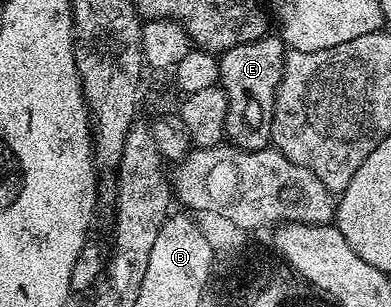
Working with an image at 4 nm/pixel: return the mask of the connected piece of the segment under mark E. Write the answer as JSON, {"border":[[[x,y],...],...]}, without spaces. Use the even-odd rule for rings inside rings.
{"border":[[[267,35],[259,41],[240,43],[218,57],[218,84],[228,99],[225,140],[234,148],[260,151],[271,144],[272,115],[287,52],[281,36]]]}

